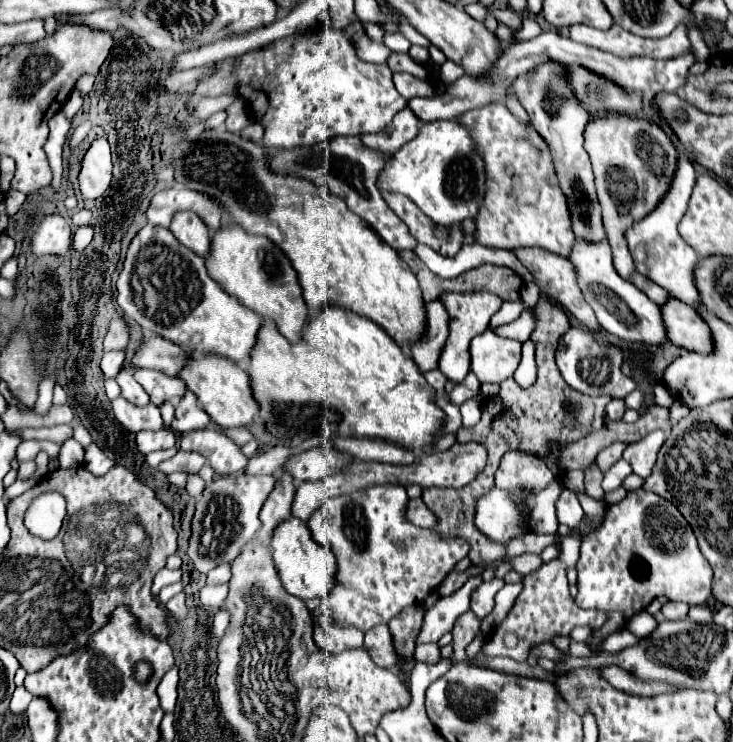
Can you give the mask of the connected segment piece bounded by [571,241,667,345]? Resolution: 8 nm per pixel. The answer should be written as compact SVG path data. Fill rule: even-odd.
M577 241L571 253L571 261L577 267L577 275L579 275L577 283L587 303L593 307L601 327L607 333L617 335L619 339L625 339L627 343L643 343L643 345L667 343L667 331L665 331L659 305L653 303L643 291L633 287L629 281L617 275L611 261L611 247L607 241L601 241L601 243Z

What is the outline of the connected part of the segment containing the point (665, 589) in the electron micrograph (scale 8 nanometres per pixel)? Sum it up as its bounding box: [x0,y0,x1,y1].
[577,489,711,651]

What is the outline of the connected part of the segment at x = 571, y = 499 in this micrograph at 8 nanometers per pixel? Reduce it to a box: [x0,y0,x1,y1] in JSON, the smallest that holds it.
[557,489,581,527]

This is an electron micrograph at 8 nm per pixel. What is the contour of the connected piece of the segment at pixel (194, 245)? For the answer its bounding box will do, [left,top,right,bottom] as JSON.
[171,213,211,257]

